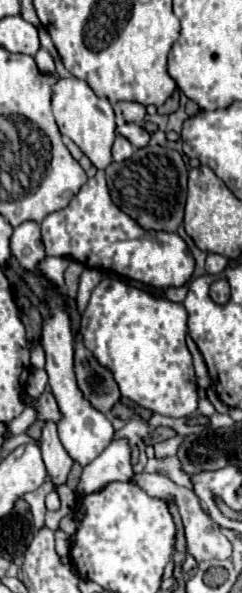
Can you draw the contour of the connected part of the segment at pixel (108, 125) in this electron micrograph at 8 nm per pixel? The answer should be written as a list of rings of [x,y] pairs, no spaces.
[[[60,78],[52,86],[52,112],[60,128],[60,134],[68,136],[98,170],[104,170],[112,162],[110,148],[116,138],[116,123],[114,110],[108,100],[100,100],[84,80]]]

